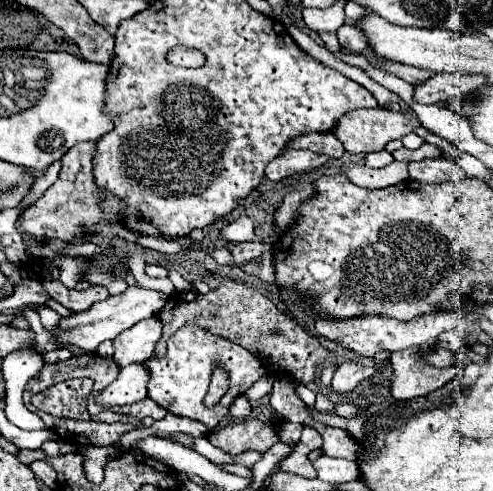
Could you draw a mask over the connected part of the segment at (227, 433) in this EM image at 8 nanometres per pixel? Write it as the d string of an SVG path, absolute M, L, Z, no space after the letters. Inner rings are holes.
M248 419L240 423L228 423L226 427L212 431L208 435L208 441L230 455L236 455L250 449L266 453L280 439L278 439L278 429L270 419L266 421Z

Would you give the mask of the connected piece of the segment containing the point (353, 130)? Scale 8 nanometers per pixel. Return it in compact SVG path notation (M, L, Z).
M376 107L376 109L358 109L358 111L344 113L342 121L338 121L338 125L334 127L334 135L340 139L346 151L354 154L370 153L384 149L388 141L412 133L416 127L420 127L420 121L416 115L404 115L400 111Z

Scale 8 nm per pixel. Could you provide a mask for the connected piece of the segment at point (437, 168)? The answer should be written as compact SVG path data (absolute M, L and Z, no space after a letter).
M438 157L408 163L408 177L420 183L446 183L462 181L466 179L466 173L460 169L454 157Z

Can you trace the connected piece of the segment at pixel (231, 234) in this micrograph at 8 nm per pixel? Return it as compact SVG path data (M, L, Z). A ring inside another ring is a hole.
M242 215L242 217L238 217L236 221L232 221L230 225L226 225L222 229L222 237L226 241L232 241L232 243L254 241L256 239L256 235L254 235L254 221L248 215Z

